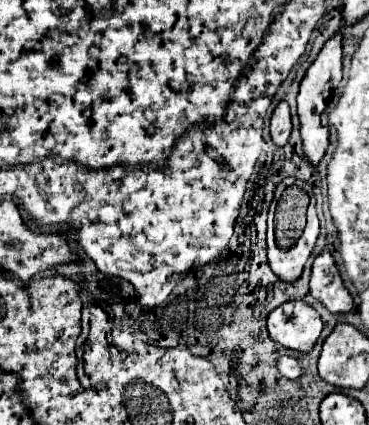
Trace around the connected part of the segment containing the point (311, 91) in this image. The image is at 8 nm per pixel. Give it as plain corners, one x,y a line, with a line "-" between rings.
336,33
330,41
326,41
326,45
318,53
316,61
306,71
306,75
304,75
302,83
300,83
300,93
298,93
298,117
300,117
302,151
306,155
306,161
314,169
320,165
322,157
326,155
326,151
330,147
330,131
328,131
326,125
322,125
320,115
324,113
330,95
340,85
340,79
342,79
342,37
340,37
340,33

